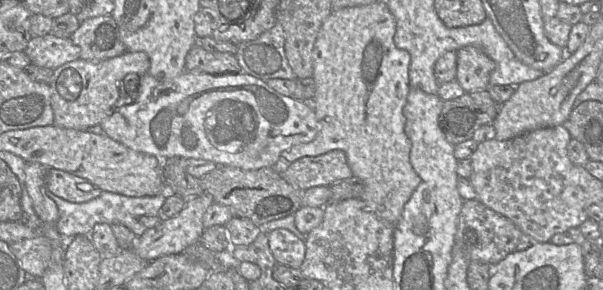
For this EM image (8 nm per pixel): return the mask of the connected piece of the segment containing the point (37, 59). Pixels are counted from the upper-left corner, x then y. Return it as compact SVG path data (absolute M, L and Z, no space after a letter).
M51 33L32 37L24 52L32 64L52 70L80 59L80 48L70 38L58 38Z

